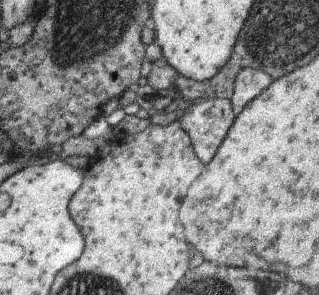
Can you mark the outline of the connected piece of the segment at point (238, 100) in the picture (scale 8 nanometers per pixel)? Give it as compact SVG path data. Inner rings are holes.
M251 67L241 69L235 81L235 93L231 98L236 115L238 116L255 97L259 97L271 83L273 77L267 75L265 71L251 69Z

